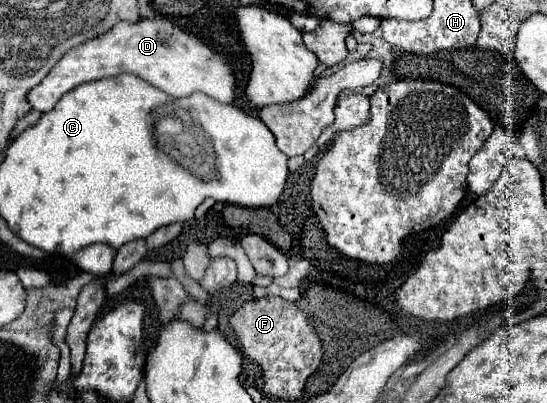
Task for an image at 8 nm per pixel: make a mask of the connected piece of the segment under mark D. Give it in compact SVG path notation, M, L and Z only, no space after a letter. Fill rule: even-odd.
M145 18L139 22L117 22L109 32L69 50L53 66L45 80L29 92L29 102L35 110L49 112L65 92L77 88L79 84L111 78L123 72L137 74L175 98L203 92L223 104L231 104L235 100L235 72L227 64L225 56L209 48L197 34L177 28L165 18Z

